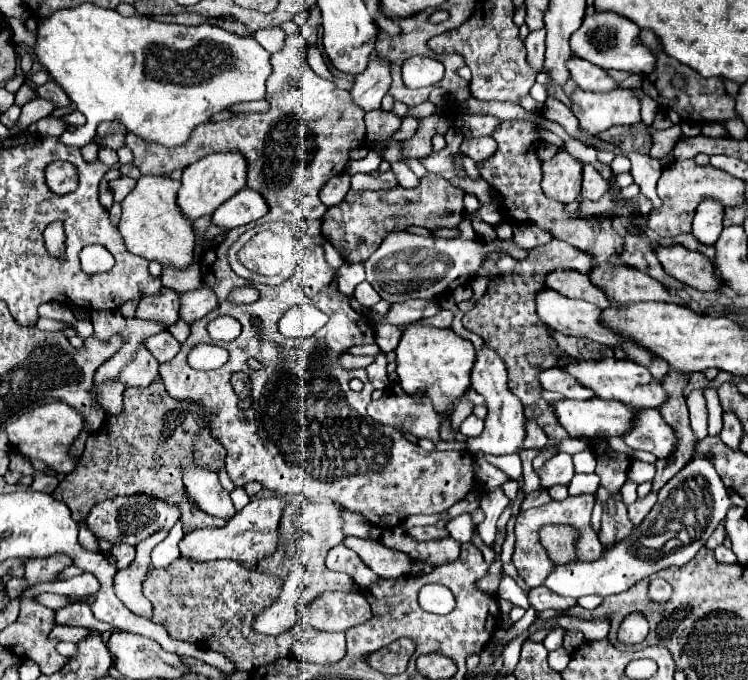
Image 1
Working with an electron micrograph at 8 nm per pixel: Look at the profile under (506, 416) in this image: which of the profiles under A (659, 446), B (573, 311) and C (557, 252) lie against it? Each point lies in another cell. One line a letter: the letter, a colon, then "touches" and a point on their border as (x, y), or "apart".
A: apart
B: apart
C: touches (507, 379)

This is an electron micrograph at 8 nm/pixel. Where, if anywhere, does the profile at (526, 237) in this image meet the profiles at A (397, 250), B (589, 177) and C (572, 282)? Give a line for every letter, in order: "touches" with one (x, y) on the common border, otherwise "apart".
A: touches (518, 246)
B: apart
C: apart

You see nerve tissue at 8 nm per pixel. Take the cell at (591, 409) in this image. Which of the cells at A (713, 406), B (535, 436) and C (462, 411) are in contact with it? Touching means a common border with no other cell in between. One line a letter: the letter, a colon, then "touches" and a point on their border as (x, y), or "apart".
A: apart
B: apart
C: apart

